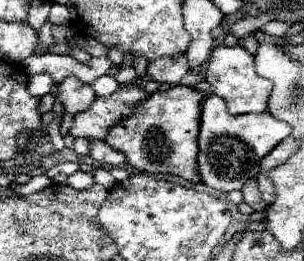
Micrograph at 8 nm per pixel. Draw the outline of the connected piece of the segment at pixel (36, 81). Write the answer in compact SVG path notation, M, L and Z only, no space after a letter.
M35 74L35 76L27 78L27 90L31 96L37 96L37 98L49 94L51 84L53 84L53 80L47 74Z

